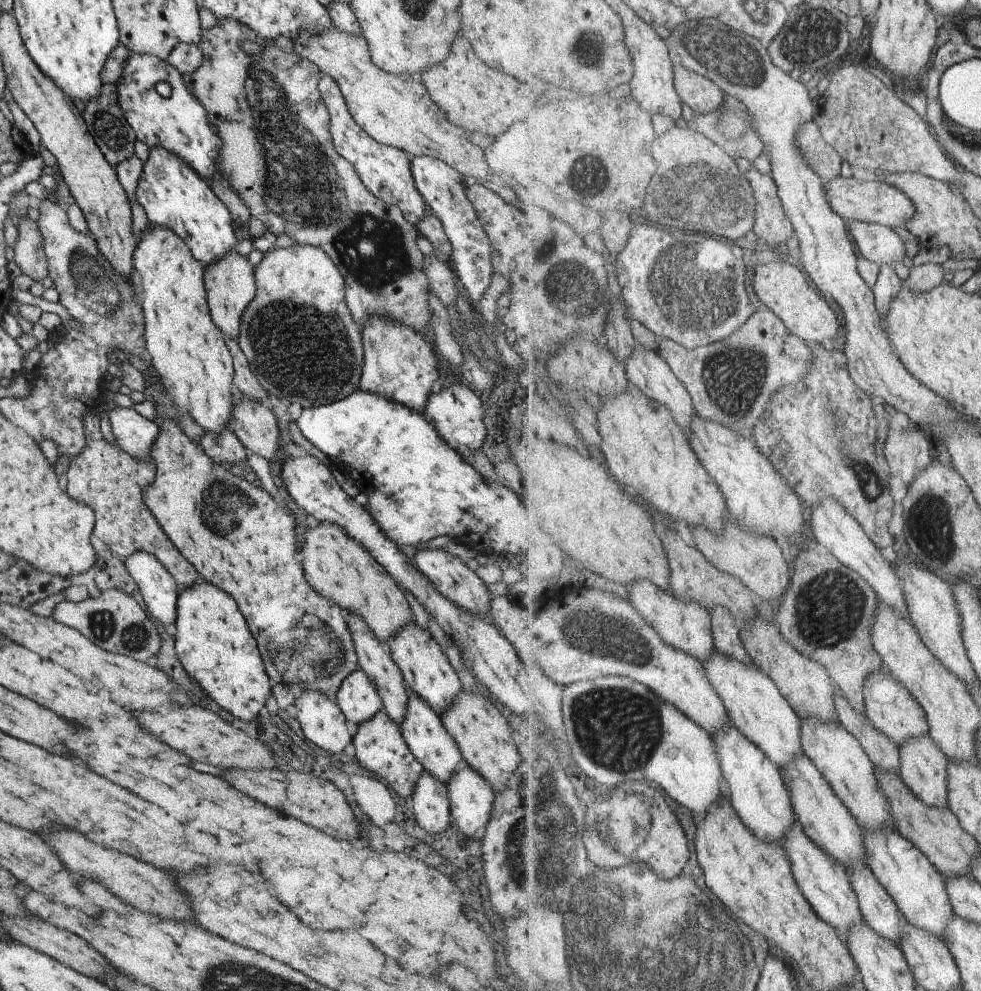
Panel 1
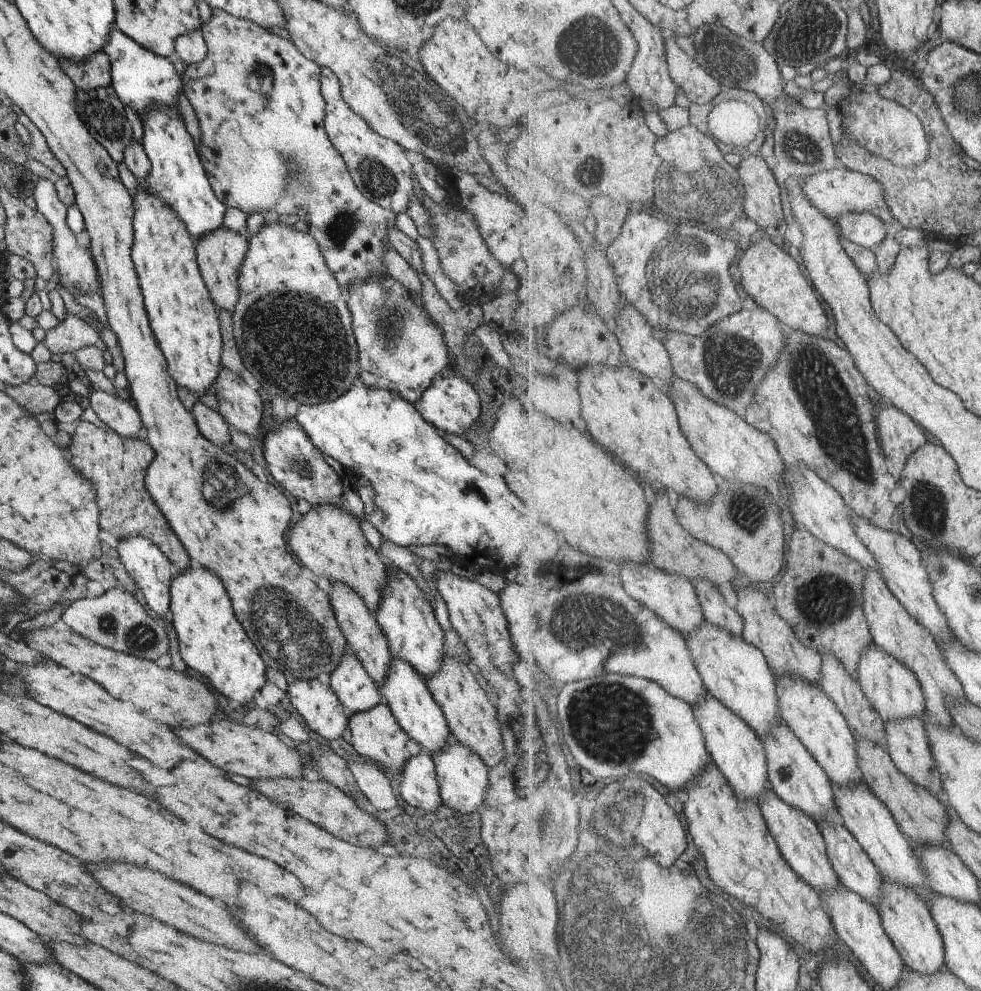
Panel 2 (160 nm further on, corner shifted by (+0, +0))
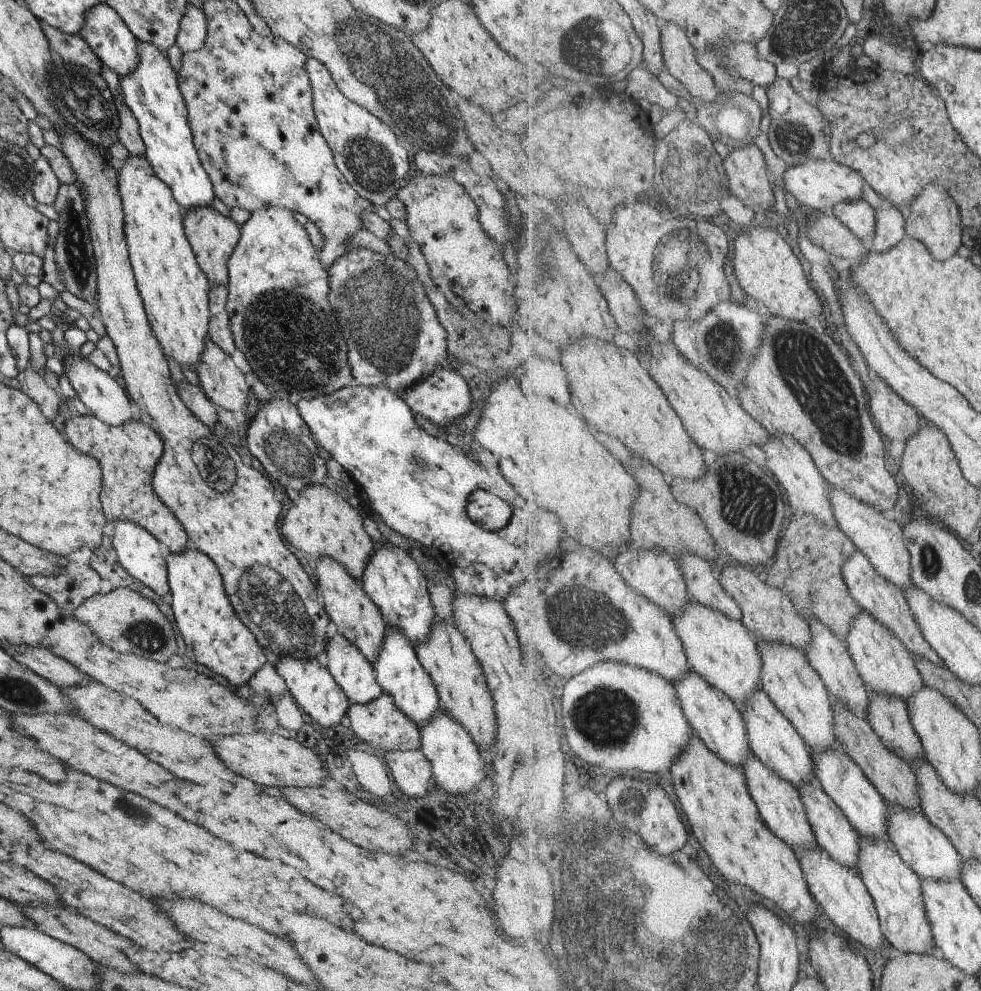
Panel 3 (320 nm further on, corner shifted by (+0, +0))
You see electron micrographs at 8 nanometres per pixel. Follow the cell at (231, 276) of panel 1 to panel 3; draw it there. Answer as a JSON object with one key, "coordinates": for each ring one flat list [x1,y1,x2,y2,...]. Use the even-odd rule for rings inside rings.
{"coordinates":[[209,205,183,211,182,223,185,238,189,242,195,260,206,279,210,284,217,283,225,287,227,280,226,262,239,238,239,226,228,216,223,216]]}

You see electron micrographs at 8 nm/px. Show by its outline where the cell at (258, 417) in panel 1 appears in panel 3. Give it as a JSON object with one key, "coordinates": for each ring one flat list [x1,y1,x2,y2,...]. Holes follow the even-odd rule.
{"coordinates":[[208,336,193,370,198,376,199,387,215,407,232,412,236,418,242,416,249,386,230,355,225,354]]}

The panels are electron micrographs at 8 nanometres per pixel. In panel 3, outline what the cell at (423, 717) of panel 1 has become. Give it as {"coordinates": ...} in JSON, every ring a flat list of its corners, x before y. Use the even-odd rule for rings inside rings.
{"coordinates":[[386,626,372,667,382,692,390,694,394,705,414,722,417,728,424,725,439,710,438,696,431,677,419,664,413,644,399,629]]}

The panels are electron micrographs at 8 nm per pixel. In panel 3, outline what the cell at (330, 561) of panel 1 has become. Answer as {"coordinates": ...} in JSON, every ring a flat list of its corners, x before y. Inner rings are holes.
{"coordinates":[[330,484,307,485,298,490,297,500,291,501,283,520,281,535,308,558,329,557,338,562,354,579,361,578,365,563,373,552,373,542,363,530,361,516]]}

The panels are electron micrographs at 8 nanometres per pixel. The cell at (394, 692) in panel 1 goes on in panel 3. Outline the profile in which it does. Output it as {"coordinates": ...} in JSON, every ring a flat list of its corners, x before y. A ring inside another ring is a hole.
{"coordinates":[[319,557,315,559,314,576,321,601,328,616,336,626,336,632,347,639,372,664,376,659,387,624,385,624,380,610,371,602,363,590,362,582,354,579,332,558]]}

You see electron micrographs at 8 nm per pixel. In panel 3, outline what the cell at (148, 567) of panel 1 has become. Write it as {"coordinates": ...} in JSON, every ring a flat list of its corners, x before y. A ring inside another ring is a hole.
{"coordinates":[[111,520,111,522,113,525,113,535,110,537,110,543,116,552,118,563,135,580,137,585,145,585,160,597,167,598,166,552,160,542,154,536,151,536,142,526,134,522,126,520]]}

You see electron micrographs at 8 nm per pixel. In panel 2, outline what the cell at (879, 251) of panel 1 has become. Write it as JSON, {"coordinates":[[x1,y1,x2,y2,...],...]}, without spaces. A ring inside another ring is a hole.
{"coordinates":[[871,212,847,213,837,218,837,224,843,236,874,252,887,236,883,223,883,220]]}

